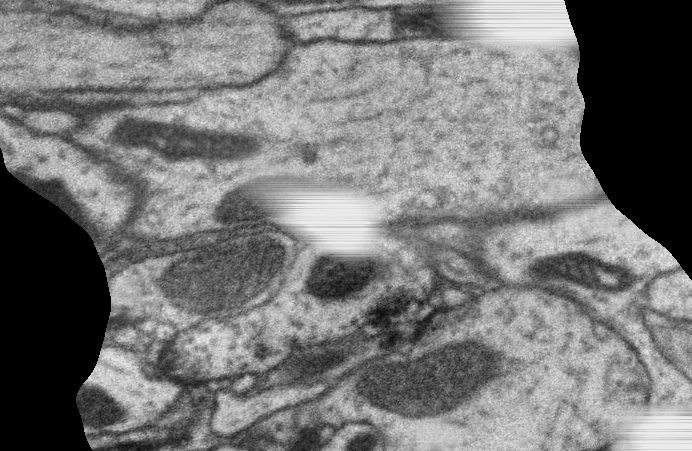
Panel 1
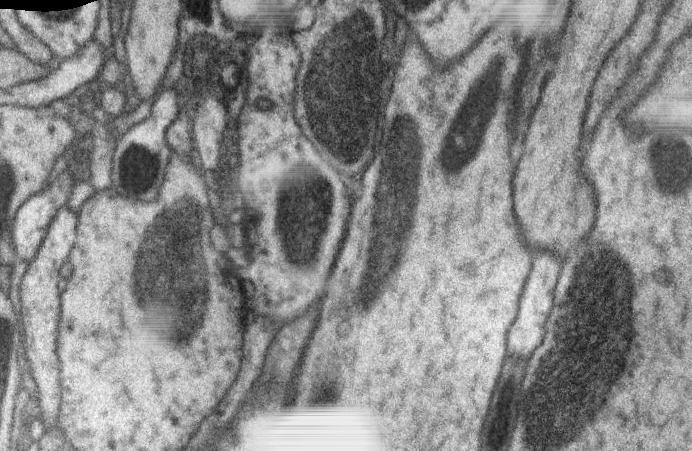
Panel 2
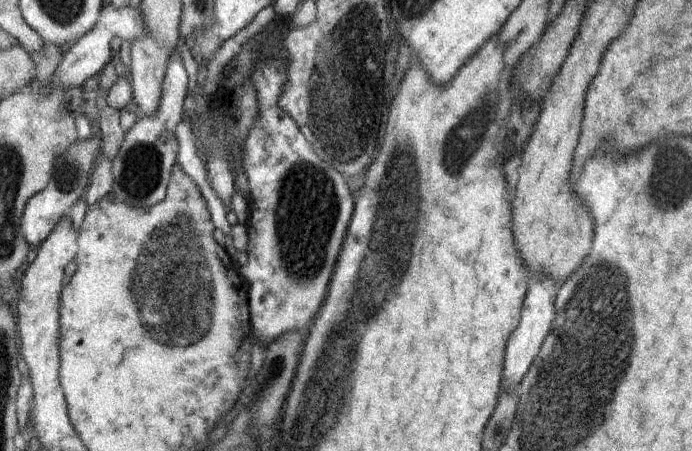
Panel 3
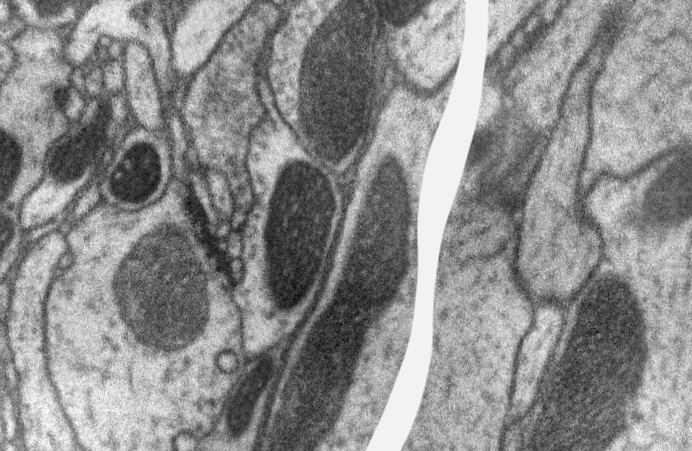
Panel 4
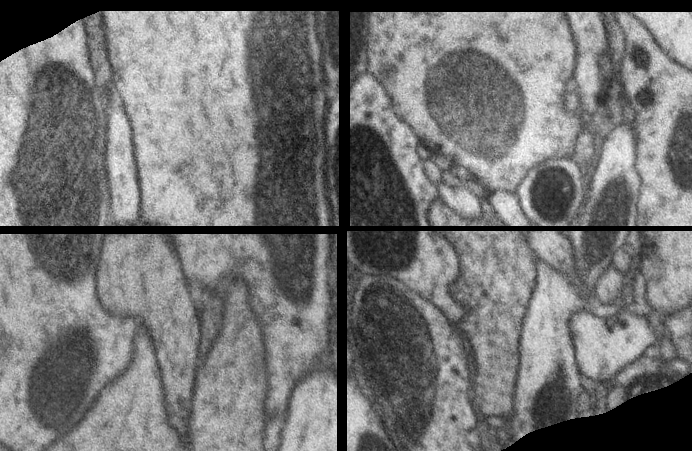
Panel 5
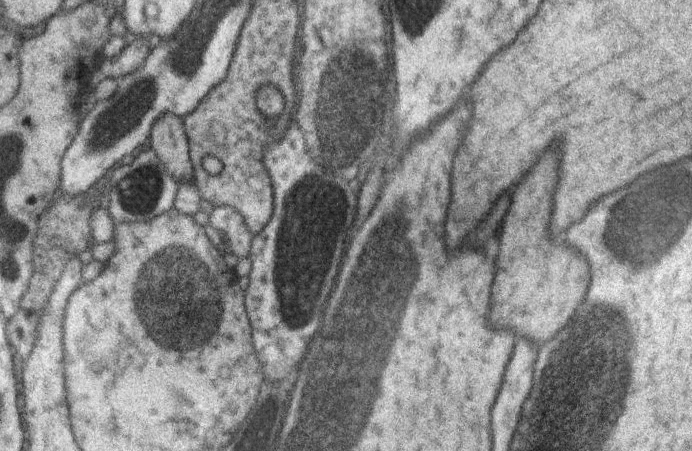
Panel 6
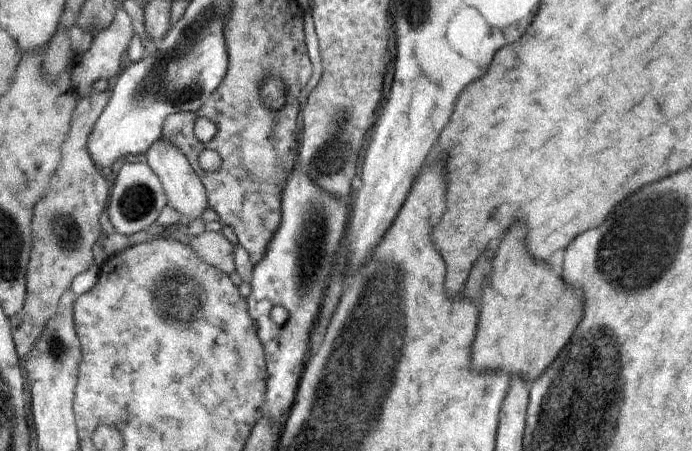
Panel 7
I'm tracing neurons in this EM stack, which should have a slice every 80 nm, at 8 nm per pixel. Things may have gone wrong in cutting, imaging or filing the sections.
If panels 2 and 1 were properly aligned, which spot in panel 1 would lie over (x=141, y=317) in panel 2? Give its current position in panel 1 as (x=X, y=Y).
(x=499, y=390)

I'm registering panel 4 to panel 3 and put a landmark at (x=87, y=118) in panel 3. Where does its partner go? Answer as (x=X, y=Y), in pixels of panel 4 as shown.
(x=77, y=116)

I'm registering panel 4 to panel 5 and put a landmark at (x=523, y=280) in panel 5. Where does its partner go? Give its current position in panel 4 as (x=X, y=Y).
(x=196, y=106)

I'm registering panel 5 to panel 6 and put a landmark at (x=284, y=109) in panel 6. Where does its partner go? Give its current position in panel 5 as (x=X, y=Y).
(x=451, y=311)

